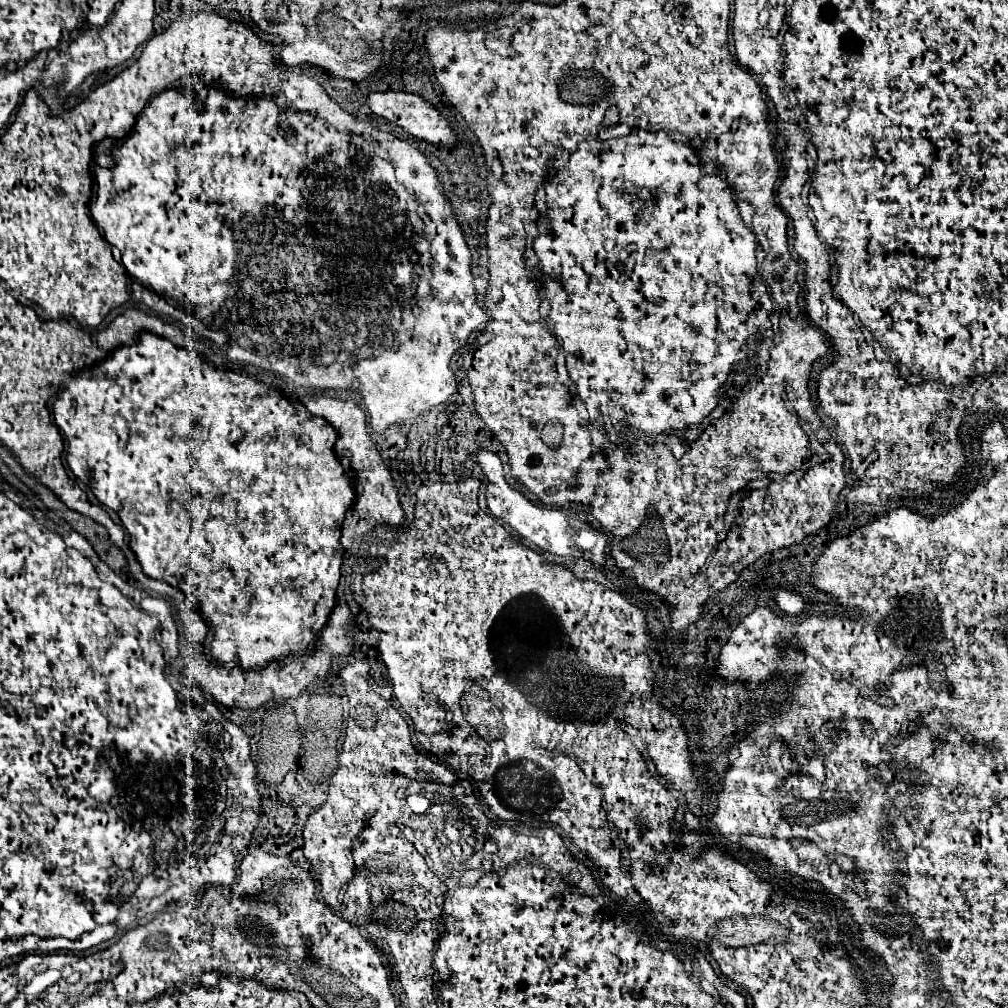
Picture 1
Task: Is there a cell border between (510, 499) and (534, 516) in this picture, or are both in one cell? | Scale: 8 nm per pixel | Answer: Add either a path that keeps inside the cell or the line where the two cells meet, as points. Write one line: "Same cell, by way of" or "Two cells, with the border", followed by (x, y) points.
Same cell, by way of (522, 508)

